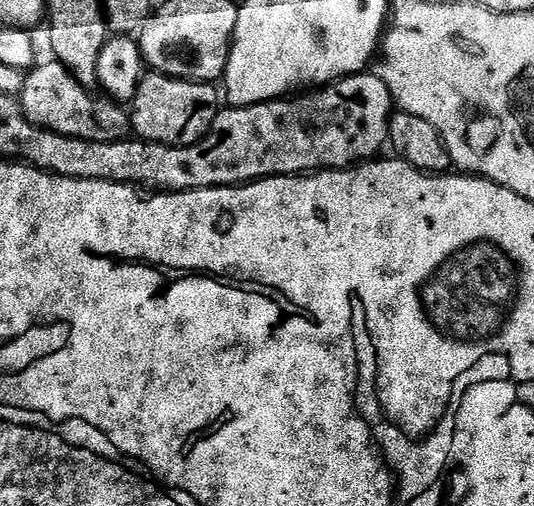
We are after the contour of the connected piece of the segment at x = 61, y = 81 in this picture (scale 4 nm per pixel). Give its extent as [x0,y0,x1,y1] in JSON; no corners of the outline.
[18,60,130,142]

